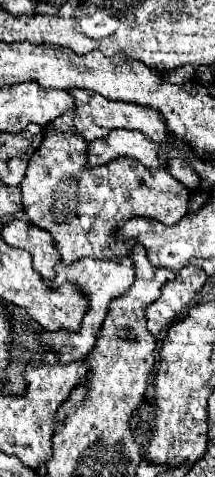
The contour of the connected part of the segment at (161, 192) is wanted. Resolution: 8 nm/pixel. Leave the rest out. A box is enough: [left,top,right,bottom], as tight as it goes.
[21,129,189,263]

